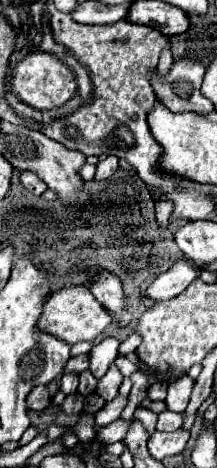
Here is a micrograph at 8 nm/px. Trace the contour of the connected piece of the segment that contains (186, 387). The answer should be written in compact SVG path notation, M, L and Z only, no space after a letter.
M184 375L184 379L176 379L168 385L168 397L166 397L166 409L174 411L174 413L184 413L188 401L190 401L190 393L192 393L192 385L194 381Z

